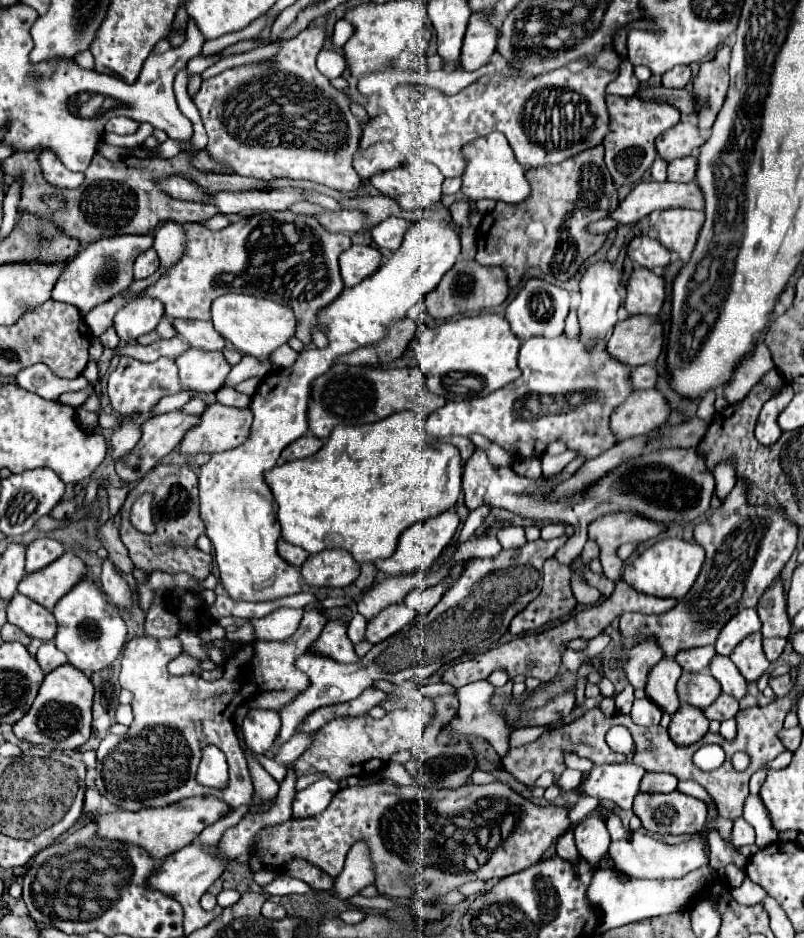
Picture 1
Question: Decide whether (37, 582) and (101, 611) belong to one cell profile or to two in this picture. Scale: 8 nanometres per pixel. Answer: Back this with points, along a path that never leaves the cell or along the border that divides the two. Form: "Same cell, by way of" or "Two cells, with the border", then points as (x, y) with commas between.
Two cells, with the border (52, 611), (59, 602), (59, 599), (66, 595), (78, 582), (81, 582), (83, 577), (88, 575)

